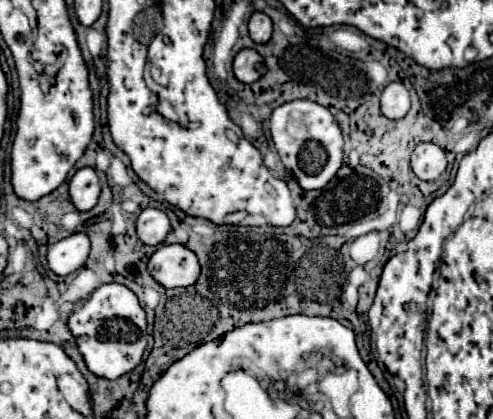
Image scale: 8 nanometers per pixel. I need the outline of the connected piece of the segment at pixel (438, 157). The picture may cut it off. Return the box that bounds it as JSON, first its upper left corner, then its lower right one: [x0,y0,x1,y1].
[411,143,447,181]

